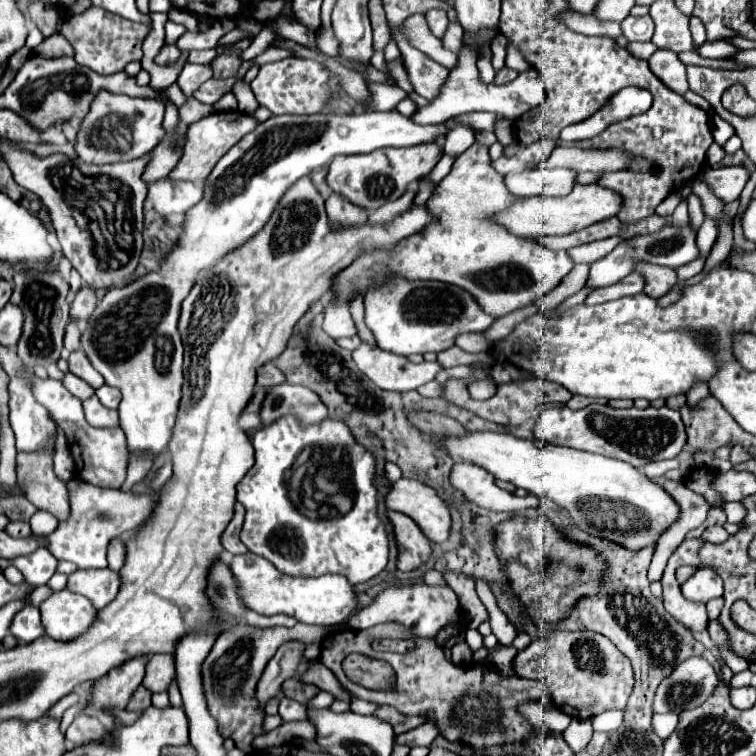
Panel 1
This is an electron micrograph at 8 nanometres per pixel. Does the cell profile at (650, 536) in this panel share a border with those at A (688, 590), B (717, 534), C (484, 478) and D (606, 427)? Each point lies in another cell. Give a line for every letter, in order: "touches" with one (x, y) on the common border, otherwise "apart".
A: apart
B: apart
C: touches (479, 466)
D: touches (591, 452)

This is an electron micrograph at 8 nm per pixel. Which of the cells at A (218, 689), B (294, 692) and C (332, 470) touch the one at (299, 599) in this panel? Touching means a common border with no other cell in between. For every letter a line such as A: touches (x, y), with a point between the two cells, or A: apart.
A: touches (312, 624)
B: apart
C: touches (299, 576)

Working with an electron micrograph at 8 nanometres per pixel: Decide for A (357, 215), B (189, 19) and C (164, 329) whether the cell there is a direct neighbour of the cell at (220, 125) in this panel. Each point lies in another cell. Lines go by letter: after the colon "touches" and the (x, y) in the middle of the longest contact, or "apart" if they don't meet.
A: apart
B: apart
C: touches (227, 151)

